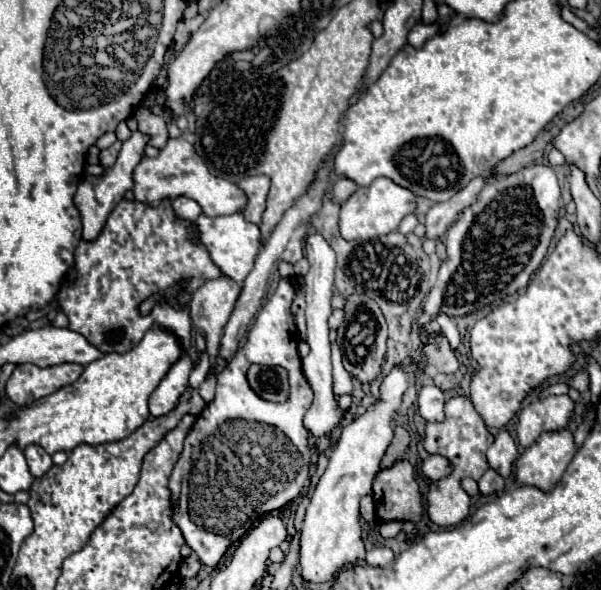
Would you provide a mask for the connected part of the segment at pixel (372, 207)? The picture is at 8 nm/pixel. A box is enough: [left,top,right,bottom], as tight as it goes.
[339,178,415,240]

